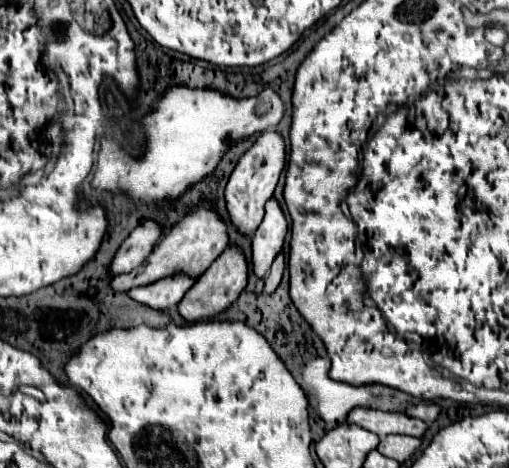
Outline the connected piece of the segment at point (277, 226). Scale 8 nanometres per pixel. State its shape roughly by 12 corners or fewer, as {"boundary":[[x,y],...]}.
{"boundary":[[278,201],[252,235],[252,271],[262,279],[282,251],[286,217]]}

